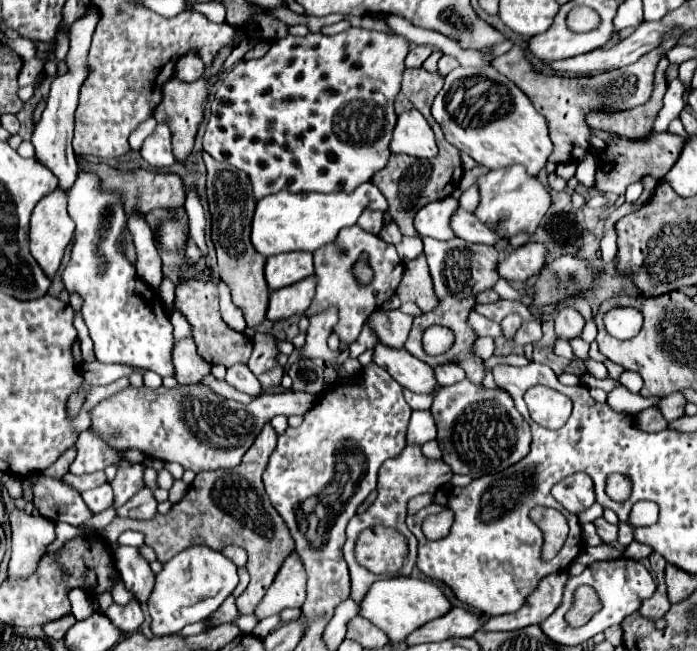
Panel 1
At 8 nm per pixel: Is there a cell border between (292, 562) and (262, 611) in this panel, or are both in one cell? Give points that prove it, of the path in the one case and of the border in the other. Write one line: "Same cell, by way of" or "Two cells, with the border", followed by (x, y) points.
Same cell, by way of (287, 587)

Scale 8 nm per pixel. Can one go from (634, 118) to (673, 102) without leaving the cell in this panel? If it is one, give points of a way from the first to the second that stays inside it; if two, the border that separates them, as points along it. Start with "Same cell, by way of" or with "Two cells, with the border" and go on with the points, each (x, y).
Two cells, with the border (652, 132), (655, 119), (657, 118), (657, 115), (659, 114), (659, 111), (662, 109), (663, 106), (663, 99), (668, 87), (668, 82)

